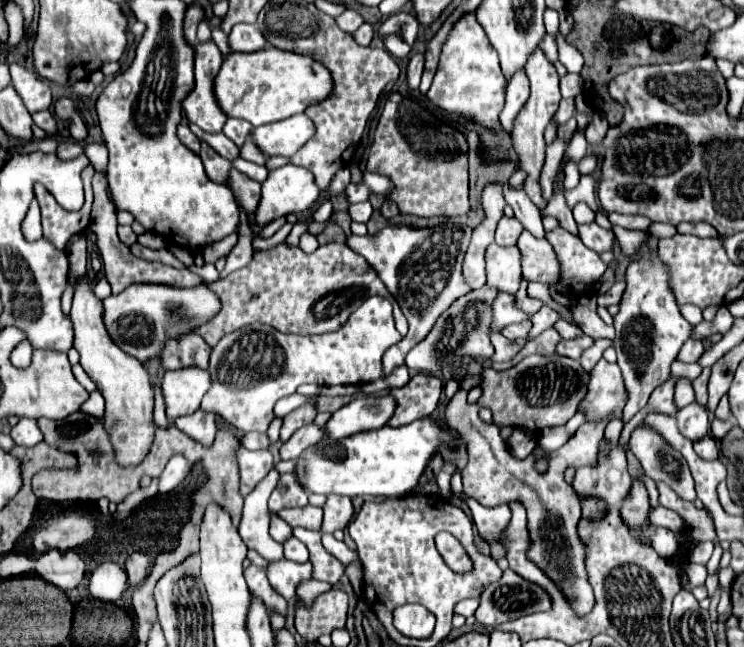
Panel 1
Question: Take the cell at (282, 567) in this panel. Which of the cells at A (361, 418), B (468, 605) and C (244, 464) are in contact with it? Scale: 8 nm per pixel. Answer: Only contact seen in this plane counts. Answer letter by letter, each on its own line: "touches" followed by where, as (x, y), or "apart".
A: apart
B: apart
C: apart

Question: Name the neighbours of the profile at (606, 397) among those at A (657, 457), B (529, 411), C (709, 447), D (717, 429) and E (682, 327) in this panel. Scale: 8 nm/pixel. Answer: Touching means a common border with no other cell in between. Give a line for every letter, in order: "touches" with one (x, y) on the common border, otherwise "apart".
A: apart
B: touches (585, 392)
C: apart
D: apart
E: touches (624, 387)

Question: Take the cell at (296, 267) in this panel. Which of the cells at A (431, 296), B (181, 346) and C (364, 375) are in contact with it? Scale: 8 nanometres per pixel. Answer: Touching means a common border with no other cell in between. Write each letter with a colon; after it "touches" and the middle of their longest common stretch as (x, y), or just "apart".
A: touches (383, 283)
B: touches (203, 339)
C: touches (323, 332)

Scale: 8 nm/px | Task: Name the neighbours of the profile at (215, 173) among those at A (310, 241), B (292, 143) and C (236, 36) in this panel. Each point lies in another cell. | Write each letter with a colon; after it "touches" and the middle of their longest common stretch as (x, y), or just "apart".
A: apart
B: apart
C: apart

